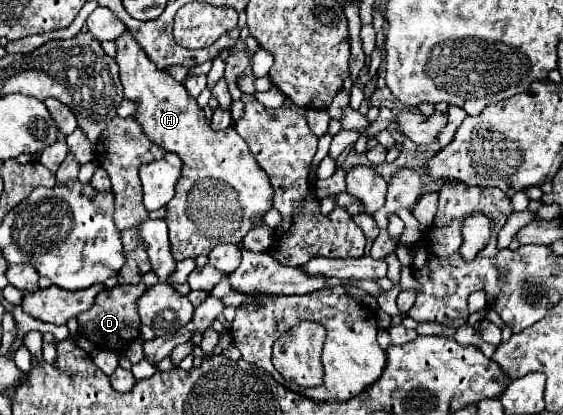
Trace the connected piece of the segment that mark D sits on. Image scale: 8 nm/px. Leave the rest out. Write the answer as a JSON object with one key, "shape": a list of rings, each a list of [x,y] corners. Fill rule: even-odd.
{"shape":[[[120,284],[116,288],[104,290],[102,296],[96,298],[94,306],[78,314],[78,334],[84,334],[86,340],[90,340],[98,348],[106,348],[112,352],[122,352],[126,346],[130,346],[140,336],[140,318],[136,316],[136,300],[144,294],[146,284]]]}

